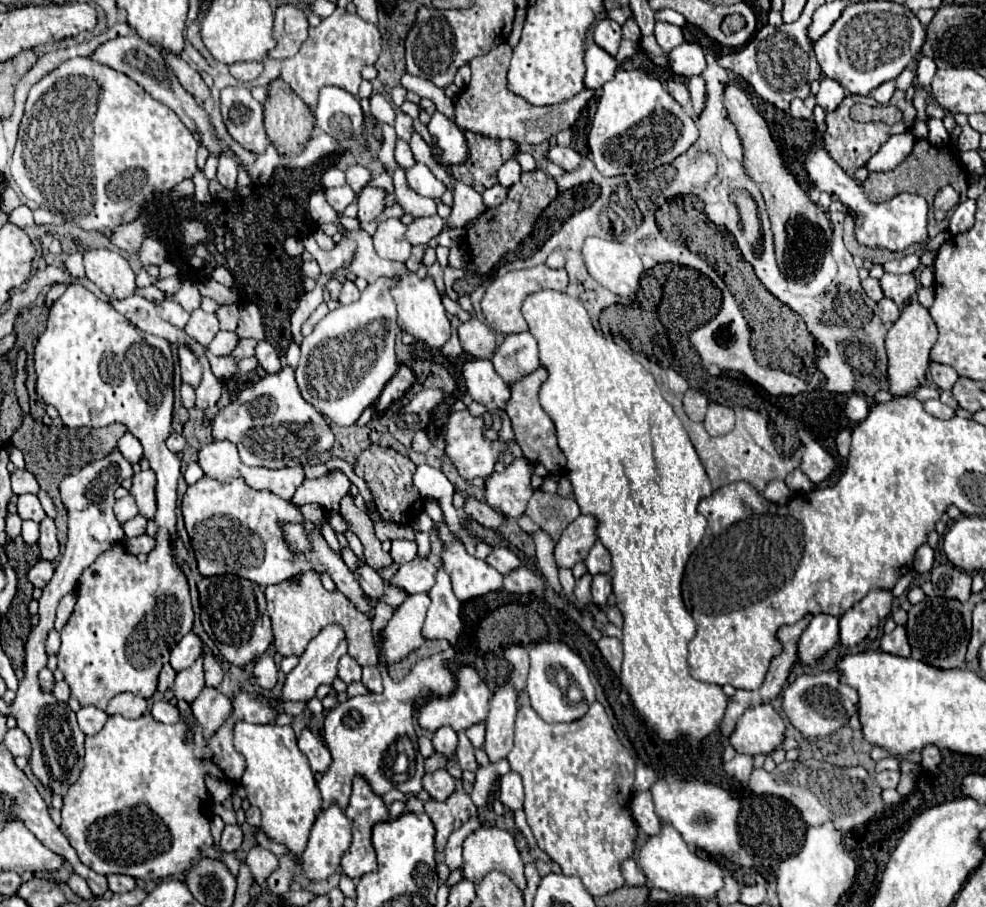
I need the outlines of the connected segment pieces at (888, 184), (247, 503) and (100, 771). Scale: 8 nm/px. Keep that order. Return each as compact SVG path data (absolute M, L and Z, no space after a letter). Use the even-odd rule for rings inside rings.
M917 140L915 146L913 146L913 152L895 170L889 170L889 172L871 172L861 186L863 186L865 194L867 194L867 198L871 202L875 202L875 204L877 202L887 202L887 200L891 200L893 196L897 196L901 192L915 192L915 194L923 196L929 205L928 238L930 239L937 236L940 232L948 230L949 227L948 218L939 223L935 220L932 212L933 196L945 184L951 184L959 192L960 202L968 198L969 176L961 168L961 164L957 160L957 154L953 150L949 150L949 148L937 148L937 146L929 144L927 140Z
M203 476L199 482L187 488L183 496L183 514L185 514L185 528L191 536L191 546L195 550L201 576L221 574L221 554L225 566L229 566L227 572L247 578L263 588L269 584L289 580L297 576L301 570L327 572L337 584L339 592L349 596L359 610L365 612L369 610L361 586L357 586L345 562L327 546L325 538L317 532L317 526L311 520L307 520L291 502L279 498L277 494L269 490L255 490L247 486L243 478L237 478L231 484L223 484L217 482L215 478ZM281 522L303 524L311 548L307 552L295 550L285 540ZM259 538L261 538L261 548L259 548Z
M259 694L233 696L233 714L227 722L205 740L195 722L193 744L185 744L185 724L161 724L147 712L141 718L129 720L123 716L109 716L105 728L97 736L85 740L85 766L81 778L69 788L63 800L61 832L77 850L79 860L99 874L127 874L141 880L161 880L189 870L195 860L213 844L209 842L209 798L205 788L205 774L219 780L239 782L245 770L245 758L233 748L233 722L245 720L253 724L267 724L279 712L269 708L271 700Z

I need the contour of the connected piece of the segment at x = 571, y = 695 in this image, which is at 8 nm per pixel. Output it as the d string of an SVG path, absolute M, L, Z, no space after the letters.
M539 642L529 646L529 658L531 658L531 670L525 692L529 694L531 708L545 722L551 724L579 720L596 701L596 691L590 671L583 664L583 660L561 642Z

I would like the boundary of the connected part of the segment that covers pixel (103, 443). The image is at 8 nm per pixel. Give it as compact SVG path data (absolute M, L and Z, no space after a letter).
M21 349L18 353L16 362L16 374L15 374L15 394L19 398L19 406L23 408L23 424L19 426L19 430L13 434L13 444L15 448L19 448L25 456L25 468L37 478L39 486L43 492L47 492L51 496L51 500L55 502L55 508L57 508L57 518L55 518L55 526L57 526L57 538L59 538L59 544L63 546L67 542L67 510L59 498L59 482L81 470L85 464L89 462L95 462L99 458L105 458L115 446L117 446L117 440L125 434L123 432L123 424L109 424L105 428L57 428L57 426L45 426L41 420L33 420L31 414L29 414L29 394L27 388L25 388L25 382L27 379L26 372L26 352Z

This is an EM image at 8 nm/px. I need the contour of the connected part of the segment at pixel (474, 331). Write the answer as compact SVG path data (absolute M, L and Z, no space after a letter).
M471 318L459 326L459 340L463 350L475 358L491 358L497 348L495 332L477 318Z

